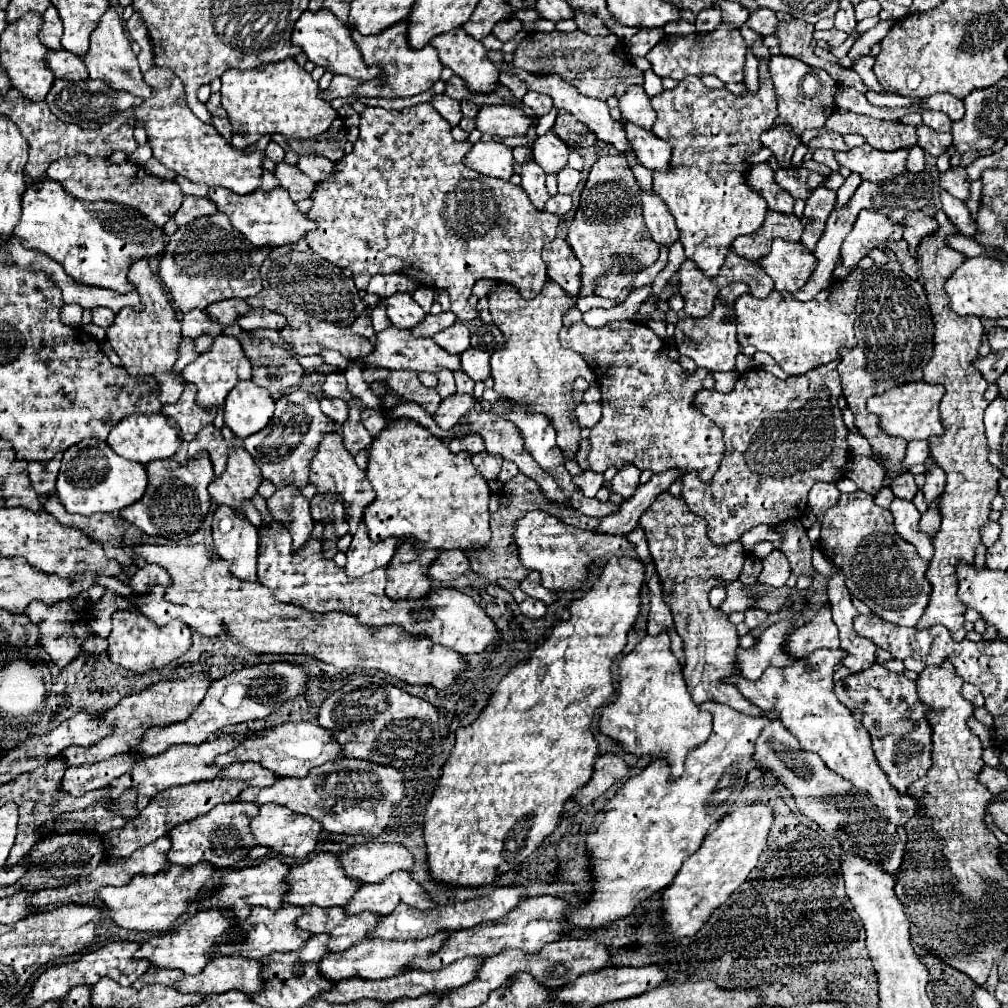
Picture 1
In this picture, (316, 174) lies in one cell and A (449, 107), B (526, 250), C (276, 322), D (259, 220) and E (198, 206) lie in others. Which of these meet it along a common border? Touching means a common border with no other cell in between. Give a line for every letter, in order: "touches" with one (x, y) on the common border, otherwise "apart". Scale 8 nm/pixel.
A: apart
B: touches (329, 176)
C: apart
D: apart
E: apart

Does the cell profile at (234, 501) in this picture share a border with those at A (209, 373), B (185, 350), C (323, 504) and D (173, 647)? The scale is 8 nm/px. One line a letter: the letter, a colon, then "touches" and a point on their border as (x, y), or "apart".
A: apart
B: apart
C: apart
D: apart

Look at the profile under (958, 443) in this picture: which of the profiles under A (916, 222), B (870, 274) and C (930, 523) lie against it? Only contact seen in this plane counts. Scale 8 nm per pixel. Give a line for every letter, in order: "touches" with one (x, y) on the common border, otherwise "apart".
A: touches (928, 235)
B: touches (932, 324)
C: touches (939, 518)

